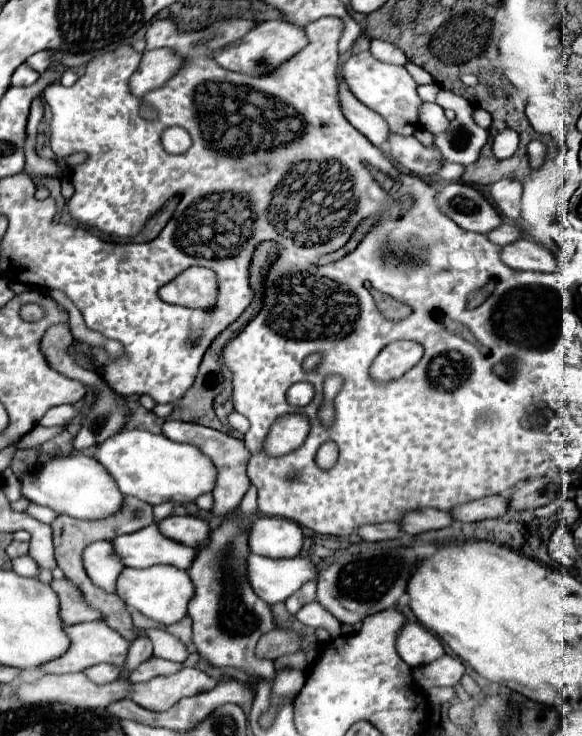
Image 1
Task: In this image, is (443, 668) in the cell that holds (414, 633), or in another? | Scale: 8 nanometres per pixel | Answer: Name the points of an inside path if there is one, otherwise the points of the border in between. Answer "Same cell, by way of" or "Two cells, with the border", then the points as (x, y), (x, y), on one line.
Two cells, with the border (412, 669), (430, 664), (446, 655)

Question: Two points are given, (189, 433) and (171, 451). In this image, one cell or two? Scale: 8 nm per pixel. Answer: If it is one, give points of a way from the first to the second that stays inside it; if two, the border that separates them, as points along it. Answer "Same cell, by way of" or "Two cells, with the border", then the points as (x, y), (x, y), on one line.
Two cells, with the border (162, 433), (169, 440), (192, 444), (200, 448), (212, 460), (217, 471), (215, 489), (212, 493)

